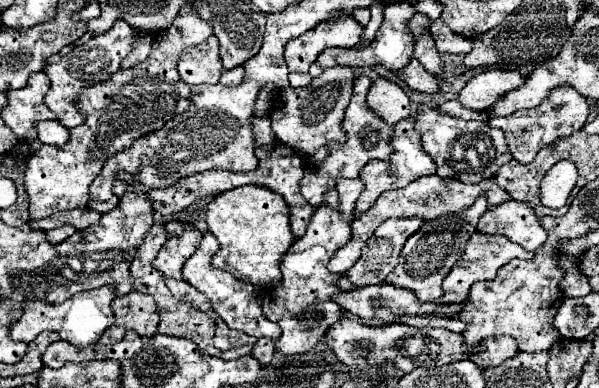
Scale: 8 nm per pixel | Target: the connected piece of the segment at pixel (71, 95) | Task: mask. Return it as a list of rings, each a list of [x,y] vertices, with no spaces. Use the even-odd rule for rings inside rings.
[[[116,20],[114,26],[106,34],[90,38],[86,44],[76,46],[68,54],[64,54],[56,64],[50,64],[48,68],[44,68],[44,72],[48,74],[48,78],[52,82],[50,92],[46,94],[44,102],[56,114],[60,124],[64,124],[68,128],[84,124],[86,116],[76,106],[78,96],[84,92],[86,84],[100,84],[100,82],[108,80],[114,72],[118,72],[122,60],[132,52],[134,42],[136,42],[136,30],[128,22]]]

